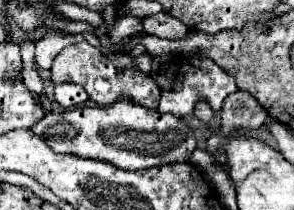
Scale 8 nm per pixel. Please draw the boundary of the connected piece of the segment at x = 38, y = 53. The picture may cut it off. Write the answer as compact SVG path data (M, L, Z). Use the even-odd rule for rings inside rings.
M46 33L45 38L39 38L37 44L35 44L35 62L39 64L39 68L45 68L49 70L53 58L61 52L61 48L69 46L69 44L75 44L75 42L81 42L81 40L87 40L89 44L101 48L105 52L105 48L99 44L99 40L93 36L93 34L73 34L70 33Z

